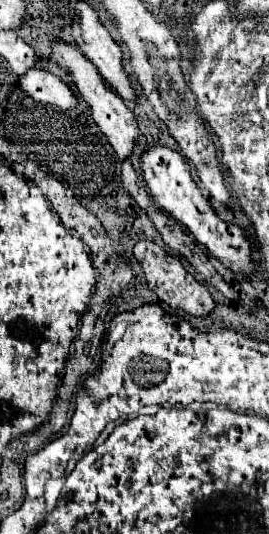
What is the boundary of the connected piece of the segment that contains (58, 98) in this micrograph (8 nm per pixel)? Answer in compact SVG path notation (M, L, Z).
M42 68L28 70L28 74L20 80L20 86L36 102L54 104L64 110L74 110L78 106L78 100L72 94L70 86L48 70Z

